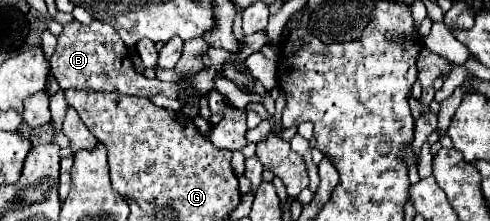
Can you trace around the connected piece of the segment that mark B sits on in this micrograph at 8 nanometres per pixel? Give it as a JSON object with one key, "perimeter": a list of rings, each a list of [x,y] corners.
{"perimeter":[[[71,21],[65,25],[63,33],[57,37],[55,53],[51,55],[51,73],[57,79],[61,89],[93,89],[93,91],[119,91],[125,95],[139,95],[149,98],[157,93],[165,93],[175,99],[181,93],[177,83],[163,83],[159,79],[145,79],[133,69],[131,53],[117,31],[109,23],[93,21],[91,25],[83,25],[79,21]]]}

